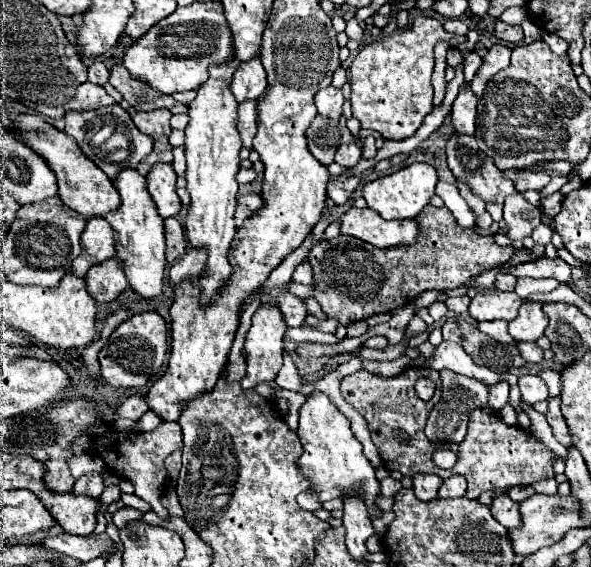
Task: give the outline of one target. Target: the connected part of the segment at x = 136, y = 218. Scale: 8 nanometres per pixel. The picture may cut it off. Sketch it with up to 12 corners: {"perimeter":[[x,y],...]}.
{"perimeter":[[145,176],[113,180],[115,232],[127,280],[145,298],[165,278],[165,230]]}

